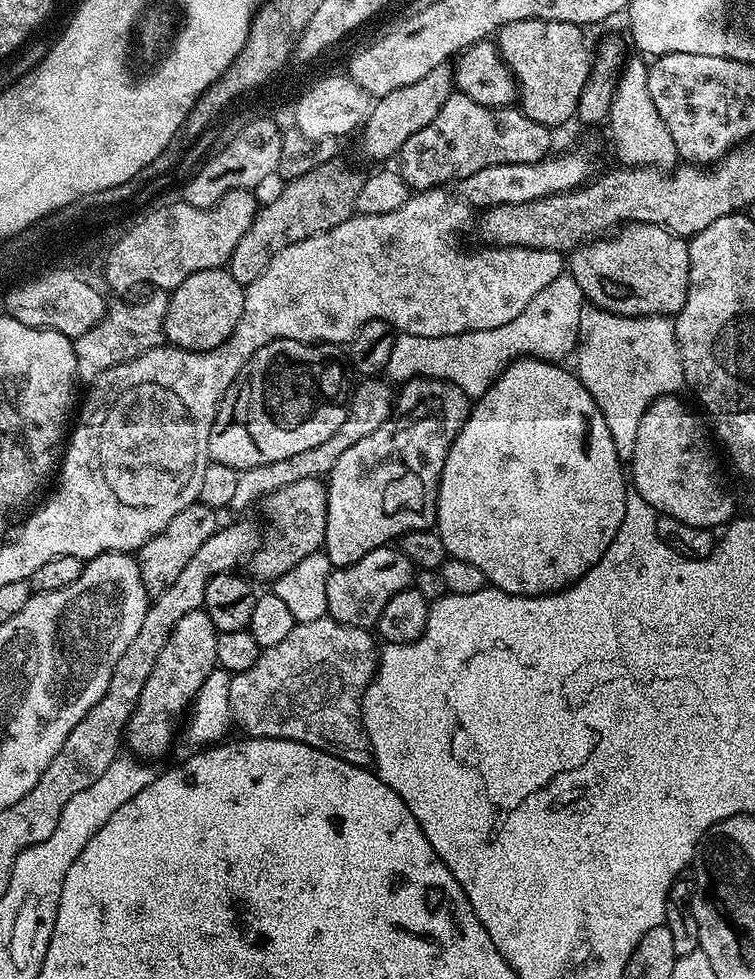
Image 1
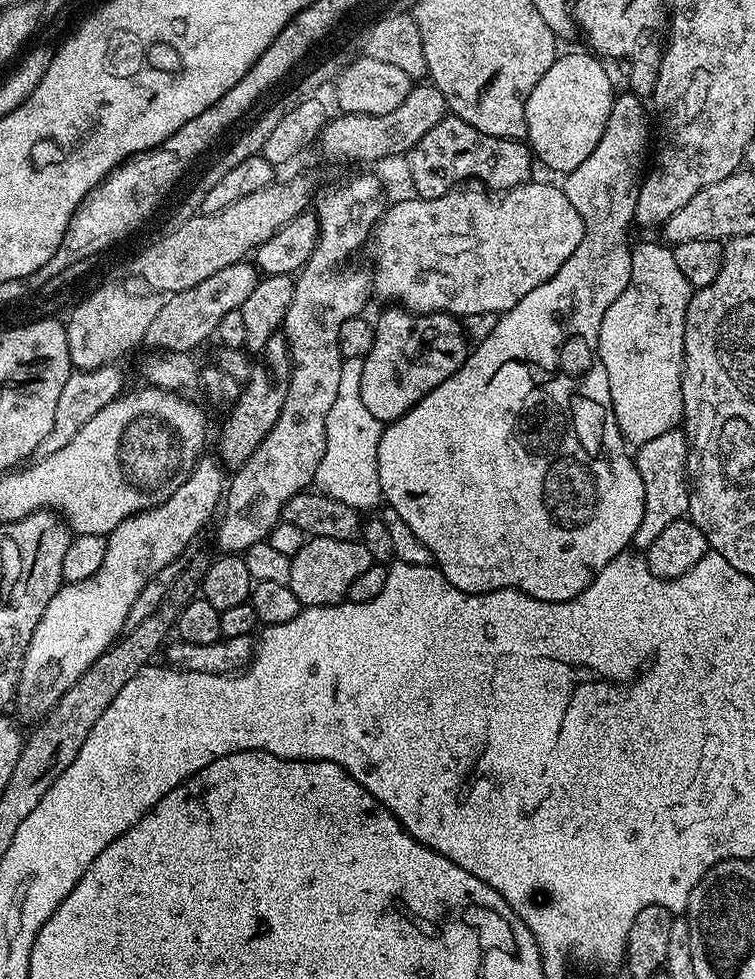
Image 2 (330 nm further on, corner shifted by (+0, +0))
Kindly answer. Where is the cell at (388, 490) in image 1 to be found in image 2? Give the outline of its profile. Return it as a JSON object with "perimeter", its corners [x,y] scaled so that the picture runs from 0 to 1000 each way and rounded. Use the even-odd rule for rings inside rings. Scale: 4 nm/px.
{"perimeter":[[[514,313],[503,324],[497,324],[495,353],[490,362],[482,365],[479,374],[479,412],[485,419],[495,423],[505,431],[518,431],[543,420],[555,409],[564,407],[575,394],[585,394],[596,382],[601,382],[615,372],[623,359],[623,348],[615,341],[615,332],[605,324],[591,319],[564,319],[552,321],[539,315]]]}

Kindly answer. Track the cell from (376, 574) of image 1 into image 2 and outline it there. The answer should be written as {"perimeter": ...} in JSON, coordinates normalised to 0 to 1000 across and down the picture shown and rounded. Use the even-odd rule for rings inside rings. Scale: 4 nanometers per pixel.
{"perimeter":[[[448,550],[404,551],[404,556],[384,568],[384,603],[404,621],[425,621],[433,617],[452,616],[460,610],[464,597],[469,590],[490,582],[495,576],[490,570],[490,562],[477,555],[475,551],[449,552]]]}

